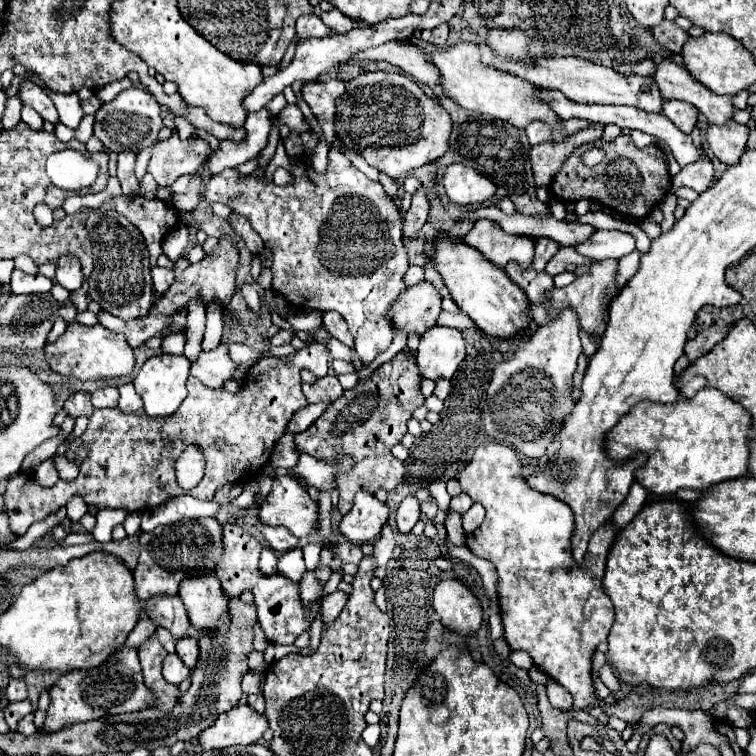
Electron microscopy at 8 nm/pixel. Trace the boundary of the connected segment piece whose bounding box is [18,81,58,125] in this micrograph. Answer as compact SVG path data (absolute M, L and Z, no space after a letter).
M24 81L20 85L20 93L18 97L22 99L24 105L30 105L34 107L44 121L50 121L52 125L58 123L58 111L56 111L56 105L52 103L52 99L46 95L46 91L38 85L34 85L32 81Z

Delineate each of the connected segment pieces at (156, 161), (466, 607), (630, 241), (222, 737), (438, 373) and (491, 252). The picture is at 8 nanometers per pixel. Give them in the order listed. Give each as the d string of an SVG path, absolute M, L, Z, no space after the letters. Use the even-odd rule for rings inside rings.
M172 135L168 141L154 145L148 171L154 175L158 187L170 187L178 177L200 169L210 153L208 143L202 139L182 141L178 135Z
M442 579L434 587L432 607L440 615L440 621L460 635L476 633L482 623L478 597L458 579Z
M596 229L592 235L592 239L588 239L586 243L576 245L574 249L590 259L602 261L602 259L620 259L628 253L632 253L634 247L634 237L622 231L614 231L614 229Z
M236 705L232 711L220 715L208 731L200 733L202 749L224 749L232 745L252 745L268 729L264 713L254 711L250 705Z
M430 327L418 345L418 367L426 379L452 379L466 355L464 339L458 329Z
M480 219L480 223L474 223L474 227L462 239L462 243L480 251L490 263L494 263L500 269L506 269L510 261L516 261L524 269L532 265L534 239L508 235L500 227L488 223L486 219Z

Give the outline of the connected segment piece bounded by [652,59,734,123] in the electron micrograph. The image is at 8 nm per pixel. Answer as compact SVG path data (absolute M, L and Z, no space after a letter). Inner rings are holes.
M664 59L660 65L656 65L652 79L658 85L662 99L686 101L704 113L710 123L726 123L732 119L732 97L708 91L704 85L696 83L692 75L688 75L684 65Z

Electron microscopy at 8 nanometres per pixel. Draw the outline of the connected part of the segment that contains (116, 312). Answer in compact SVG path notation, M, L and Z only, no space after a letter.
M90 211L86 227L94 245L94 271L88 279L88 295L92 301L122 321L148 317L154 305L148 249L138 227L116 211Z

